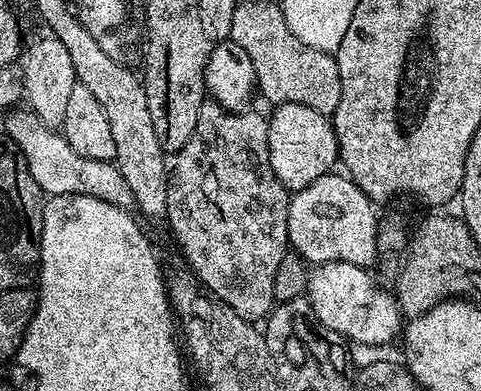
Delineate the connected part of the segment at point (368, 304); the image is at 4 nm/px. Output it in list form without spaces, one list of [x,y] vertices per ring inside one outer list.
[[[333,261],[313,266],[306,275],[304,296],[324,327],[336,331],[350,343],[389,345],[399,340],[404,329],[402,309],[389,288],[381,289],[360,265]]]

